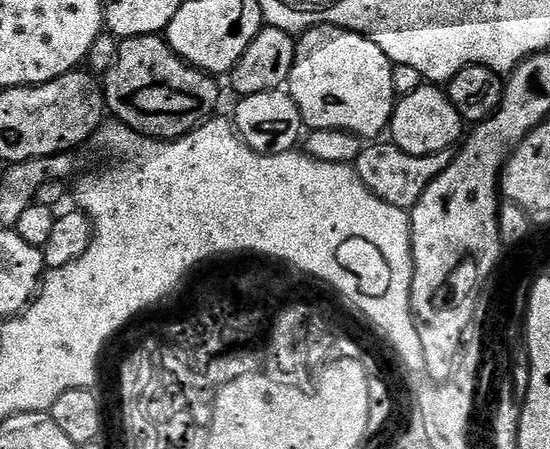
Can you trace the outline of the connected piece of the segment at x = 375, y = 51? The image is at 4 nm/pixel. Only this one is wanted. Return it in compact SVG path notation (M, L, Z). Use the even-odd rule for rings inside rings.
M319 24L308 28L306 32L300 33L299 39L296 41L297 49L295 50L295 58L291 66L291 74L287 81L287 91L290 98L295 102L295 106L299 106L299 114L306 129L312 130L318 128L319 130L343 130L350 132L362 138L377 138L382 131L383 133L388 129L389 121L393 118L393 109L395 101L398 99L395 86L391 82L391 74L393 73L394 63L387 58L387 54L383 54L383 50L379 50L379 46L375 46L375 42L371 42L363 34L352 32L346 28L337 28L334 24Z

